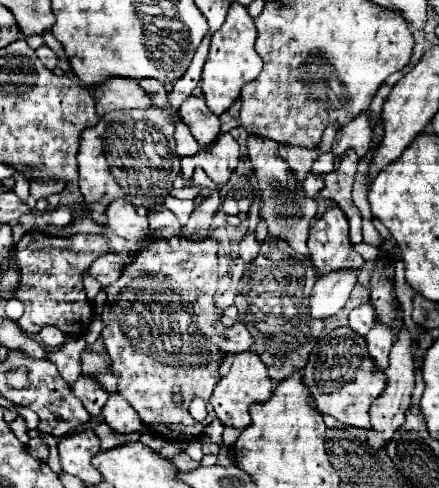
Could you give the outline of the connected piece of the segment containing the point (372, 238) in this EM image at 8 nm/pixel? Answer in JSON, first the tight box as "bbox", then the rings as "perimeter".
{"bbox":[362,219,381,246],"perimeter":[[[363,219],[362,223],[362,234],[363,234],[363,241],[366,243],[372,244],[376,246],[379,243],[376,243],[376,238],[381,238],[379,232],[373,225],[371,219]]]}

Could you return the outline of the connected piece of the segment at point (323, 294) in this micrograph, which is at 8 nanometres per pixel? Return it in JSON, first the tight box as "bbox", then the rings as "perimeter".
{"bbox":[309,269,359,319],"perimeter":[[[339,269],[319,277],[313,287],[311,303],[309,303],[311,317],[325,319],[337,315],[345,307],[357,283],[357,277],[359,277],[359,269]]]}

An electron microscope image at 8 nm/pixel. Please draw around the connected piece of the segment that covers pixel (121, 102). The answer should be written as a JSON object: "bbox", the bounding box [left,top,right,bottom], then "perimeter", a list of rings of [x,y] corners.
{"bbox":[93,77,151,117],"perimeter":[[[109,77],[105,83],[95,87],[93,93],[97,101],[97,115],[103,117],[109,111],[117,109],[147,109],[151,107],[149,97],[139,87],[135,79],[127,77]]]}

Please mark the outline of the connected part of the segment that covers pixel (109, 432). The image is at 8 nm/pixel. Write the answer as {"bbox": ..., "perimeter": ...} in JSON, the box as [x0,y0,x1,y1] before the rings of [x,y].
{"bbox":[95,423,132,449],"perimeter":[[[97,423],[97,427],[95,427],[95,433],[99,435],[99,439],[101,439],[101,447],[103,449],[107,449],[107,447],[115,447],[117,443],[127,443],[129,439],[131,439],[132,434],[121,434],[115,433],[107,423]]]}

